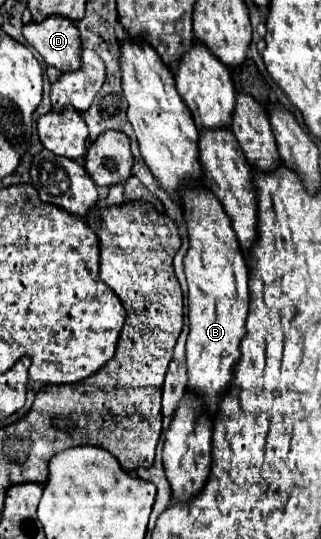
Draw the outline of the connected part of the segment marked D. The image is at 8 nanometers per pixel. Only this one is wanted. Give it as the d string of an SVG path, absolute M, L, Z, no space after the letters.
M49 16L43 22L23 26L25 40L43 56L49 66L61 72L81 66L81 38L77 26L63 16Z

